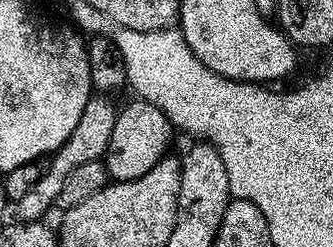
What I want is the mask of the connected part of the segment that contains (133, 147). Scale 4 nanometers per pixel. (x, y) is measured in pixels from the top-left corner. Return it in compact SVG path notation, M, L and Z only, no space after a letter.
M131 99L127 106L120 108L115 115L113 135L105 158L107 176L112 182L136 181L141 179L162 157L168 156L173 126L162 109L142 99Z

